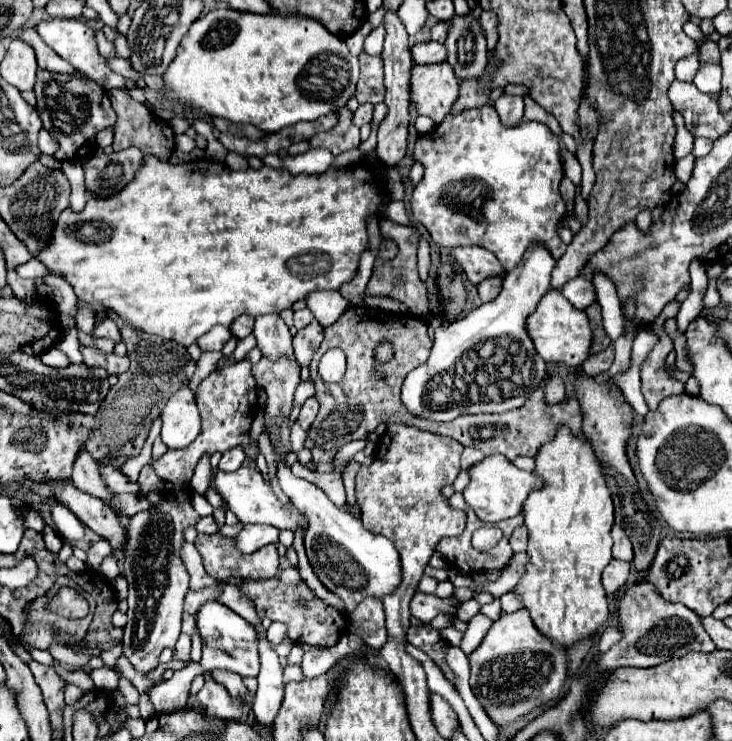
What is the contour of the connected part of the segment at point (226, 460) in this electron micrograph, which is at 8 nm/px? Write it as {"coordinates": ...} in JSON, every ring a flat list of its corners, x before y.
{"coordinates":[[234,447,222,455,218,467,222,471,236,471,244,459,246,459,246,455,244,455,242,447]]}

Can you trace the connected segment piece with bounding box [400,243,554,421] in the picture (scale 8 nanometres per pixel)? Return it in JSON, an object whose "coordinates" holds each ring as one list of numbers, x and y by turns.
{"coordinates":[[530,243,526,255,504,275,498,299,472,309,464,317,442,327,438,315,426,317,434,329,434,347,424,365,412,369,402,383,402,405,412,415,432,421,454,421,460,415,502,413,524,405,546,377,546,363,536,353,526,333,526,317,550,289,554,257,542,243]]}

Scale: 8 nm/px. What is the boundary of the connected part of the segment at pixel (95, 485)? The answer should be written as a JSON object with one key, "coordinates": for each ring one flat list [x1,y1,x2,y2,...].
{"coordinates":[[86,449,78,453,78,459,74,461,74,469,72,469,70,479,78,489,82,489,82,491,86,491,98,499,104,499,104,503,110,503,112,497,108,495,106,485,100,479,98,463,92,459,92,455]]}

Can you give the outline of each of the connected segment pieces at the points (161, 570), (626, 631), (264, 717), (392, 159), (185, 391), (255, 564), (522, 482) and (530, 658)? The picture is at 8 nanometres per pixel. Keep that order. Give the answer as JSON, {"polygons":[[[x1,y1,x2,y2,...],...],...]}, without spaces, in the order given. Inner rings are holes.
{"polygons":[[[148,495,150,501,154,501,154,507,148,511,140,511,128,519,126,525,126,543,122,547,124,553,124,571,122,575,126,577,130,585,130,595,128,595,128,623,124,627,124,655,128,661,134,665,136,671,150,671,158,665,158,657,162,649,174,647,178,635,180,635,180,625,182,625,182,601,188,591,190,583,190,573,186,571,186,565,180,557,180,549,184,545,184,529,194,527,200,519,200,515,194,511,190,499,178,499,176,495,162,497,160,501,152,495]],[[644,581,626,585,626,591,618,603,618,629,622,631,622,639,610,651,598,653,592,659,598,671,608,671,614,667,654,667,692,651,712,653,716,649,694,611,682,603,664,601,654,587]],[[262,637,260,639,260,673,258,673,258,691,252,701,254,715,260,723,270,725,280,711,280,703,284,697,284,681,282,681,282,665,278,655,270,649,270,643]],[[386,11,384,21,386,29,384,37,384,49,382,49,382,61,384,61,384,85,386,85,386,107,388,113,382,119,378,127,378,145,376,145,376,157,382,161,386,167,396,167,402,157,406,155,406,137,408,137,408,125,410,125,410,97,408,97,408,85,410,85,410,69,412,69,412,59,408,53,408,33,402,27,402,21,398,19,396,11]],[[184,385,162,409,162,441,170,449,190,445,198,435,198,407,194,393]],[[198,535,196,549,202,555,210,577,224,581,228,577,242,579,270,579,278,573,276,545,266,545,250,555,242,555,232,547,232,539,222,535]],[[490,455,482,461,478,461,472,469,468,469,470,483,462,491,466,503,474,509,478,519,484,523,498,523,502,519,510,519,522,511,522,503,528,497,532,489,538,489,542,481,528,471,522,471,514,467,508,459,502,459,502,455]],[[518,609,492,623,480,647,468,657,472,675,470,685,484,711,498,725,510,723,540,705,560,697,568,677,566,647,550,643,532,623,530,611]]]}

